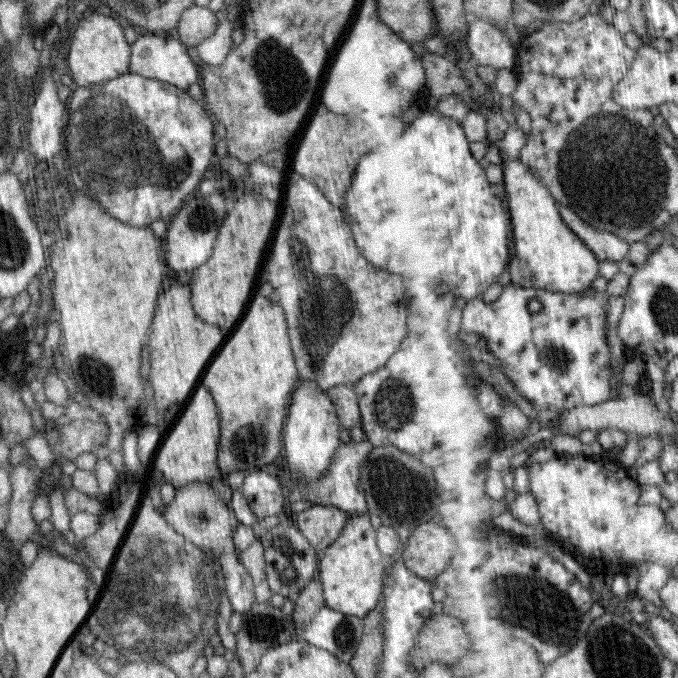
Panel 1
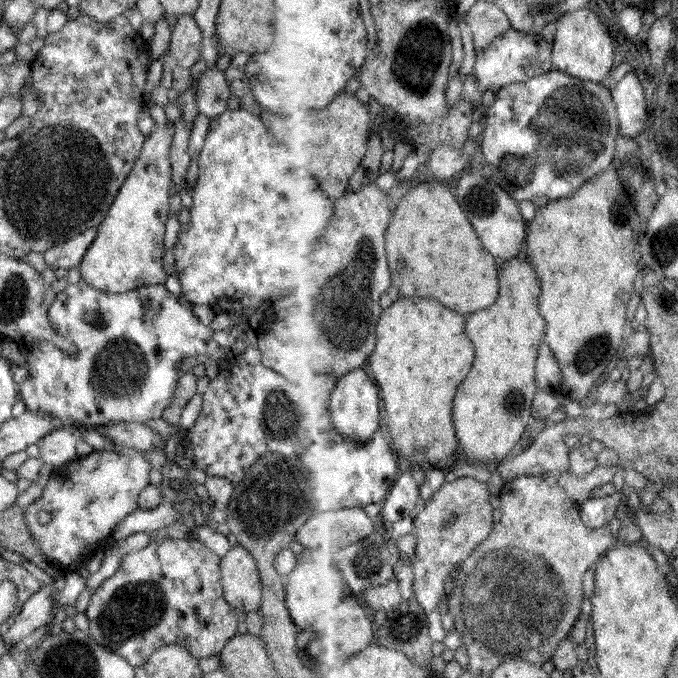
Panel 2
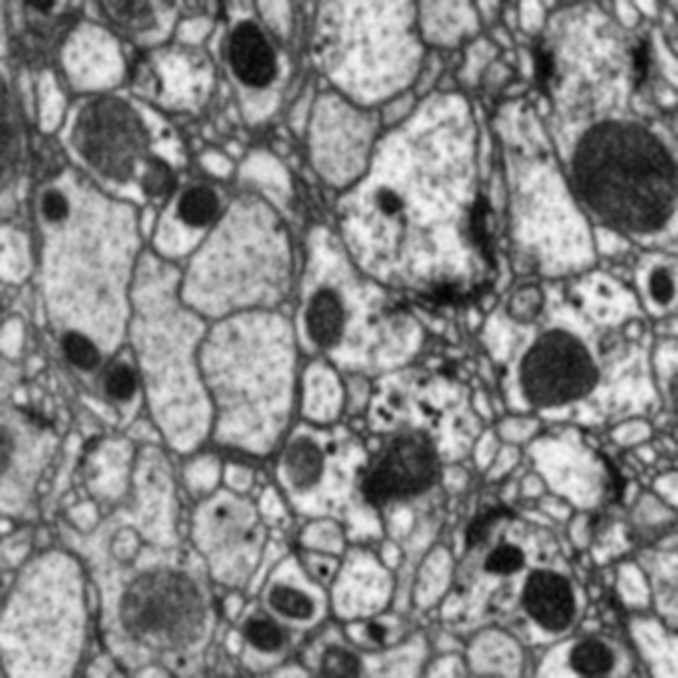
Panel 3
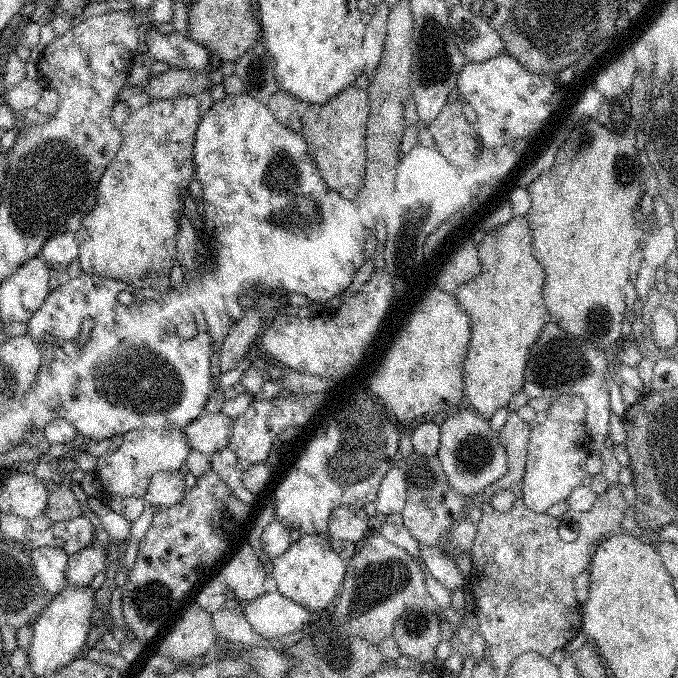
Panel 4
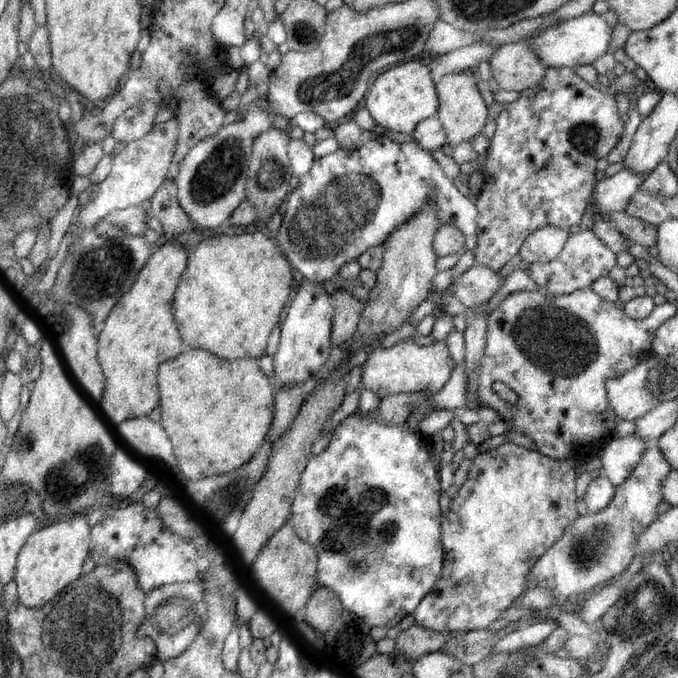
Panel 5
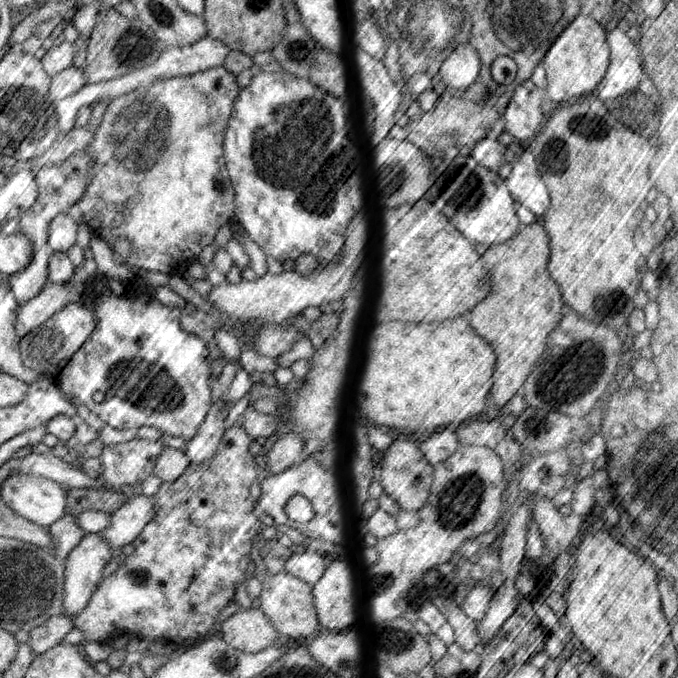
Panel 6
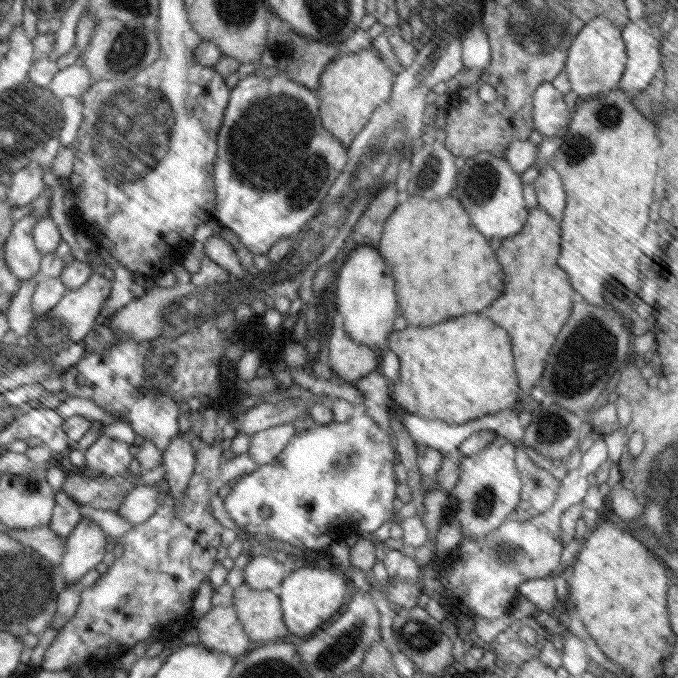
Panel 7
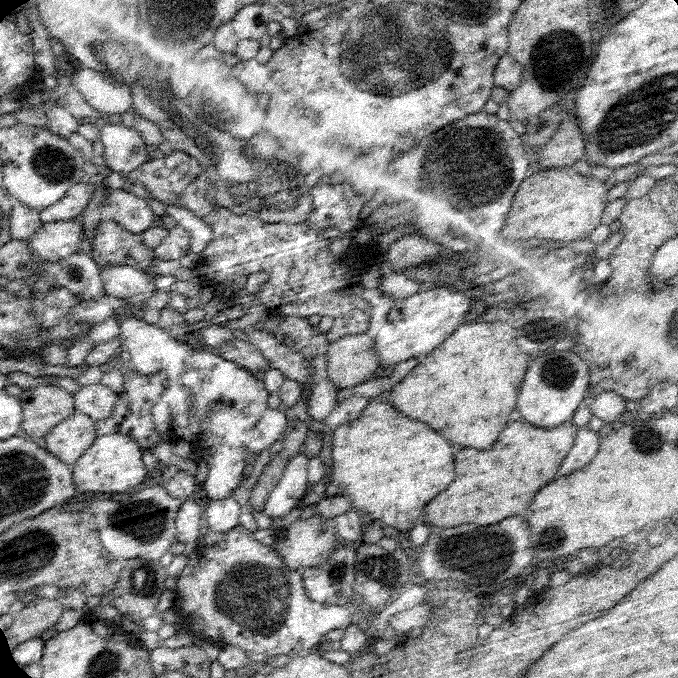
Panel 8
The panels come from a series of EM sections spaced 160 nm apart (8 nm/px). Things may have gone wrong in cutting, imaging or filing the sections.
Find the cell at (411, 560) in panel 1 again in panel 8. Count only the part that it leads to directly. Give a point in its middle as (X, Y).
(68, 442)

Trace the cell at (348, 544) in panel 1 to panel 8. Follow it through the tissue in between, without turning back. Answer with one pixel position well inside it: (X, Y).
(113, 463)

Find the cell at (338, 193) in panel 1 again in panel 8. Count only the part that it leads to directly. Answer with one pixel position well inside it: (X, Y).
(559, 204)

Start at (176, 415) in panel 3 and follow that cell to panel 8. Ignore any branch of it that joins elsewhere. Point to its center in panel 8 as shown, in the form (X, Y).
(491, 485)

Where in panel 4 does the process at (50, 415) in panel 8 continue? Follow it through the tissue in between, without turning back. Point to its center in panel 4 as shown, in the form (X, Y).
(185, 630)

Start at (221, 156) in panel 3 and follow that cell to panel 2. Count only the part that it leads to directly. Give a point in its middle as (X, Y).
(445, 163)

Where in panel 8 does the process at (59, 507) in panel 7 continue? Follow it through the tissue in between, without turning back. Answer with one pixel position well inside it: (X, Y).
(74, 205)

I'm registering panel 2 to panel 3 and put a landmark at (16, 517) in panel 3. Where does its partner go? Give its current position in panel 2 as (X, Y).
(660, 508)

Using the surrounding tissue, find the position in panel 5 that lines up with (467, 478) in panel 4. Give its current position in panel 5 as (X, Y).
(224, 165)

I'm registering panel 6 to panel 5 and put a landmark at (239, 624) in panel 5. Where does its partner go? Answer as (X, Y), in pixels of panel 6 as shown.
(379, 19)

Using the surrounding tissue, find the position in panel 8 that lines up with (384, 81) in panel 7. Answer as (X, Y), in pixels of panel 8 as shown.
(572, 231)

